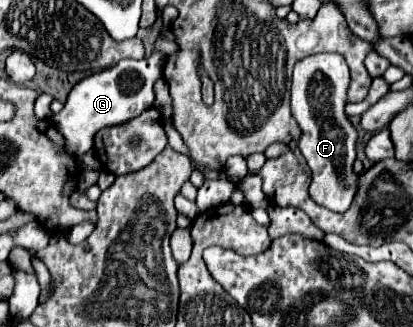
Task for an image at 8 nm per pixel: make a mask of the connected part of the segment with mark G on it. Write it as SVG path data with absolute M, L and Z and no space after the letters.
M155 49L145 61L123 59L117 65L103 69L99 73L93 73L81 79L77 85L73 85L63 109L51 117L57 131L63 135L63 151L67 155L79 157L93 147L93 137L101 127L121 125L141 115L147 107L151 107L155 101L153 85L157 79L163 77L161 71L163 71L165 57L167 55L163 51Z

